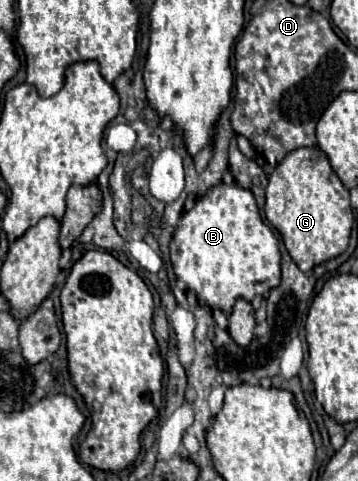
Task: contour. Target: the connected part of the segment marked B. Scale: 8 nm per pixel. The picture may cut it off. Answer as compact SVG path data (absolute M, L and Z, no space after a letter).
M218 184L210 188L202 198L196 200L194 208L180 218L180 226L170 242L170 262L178 280L182 280L190 292L196 294L198 302L208 308L218 308L230 316L236 300L252 302L254 296L266 298L272 288L280 284L280 250L272 230L262 222L256 200L250 190L236 184Z

